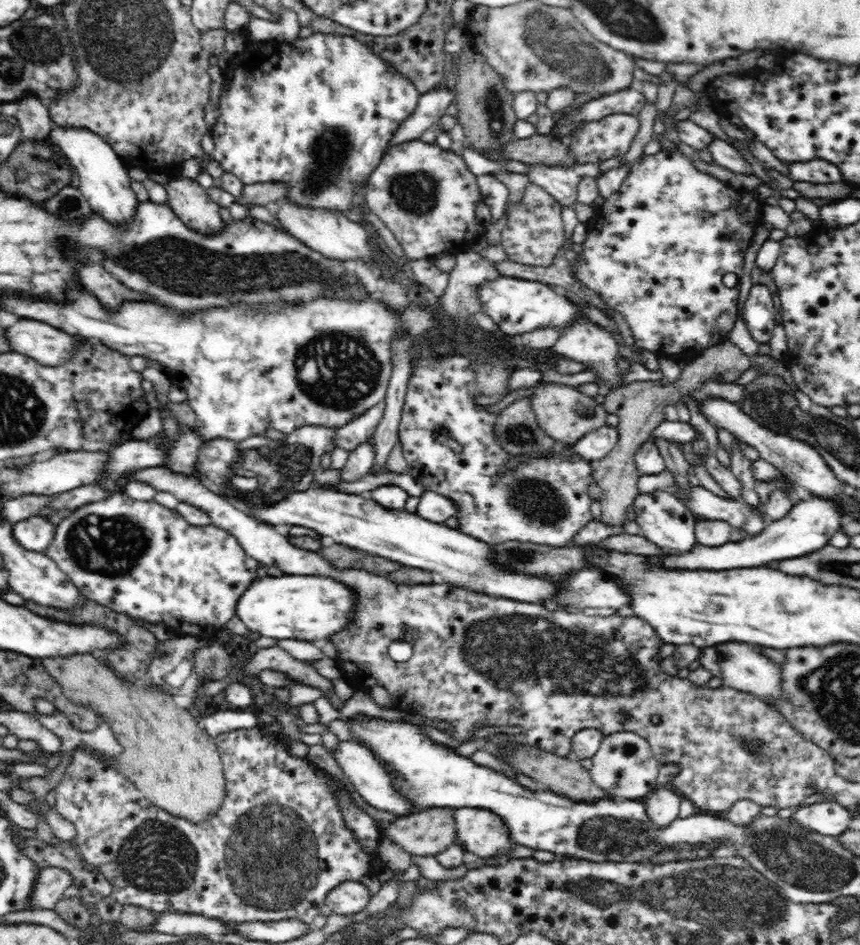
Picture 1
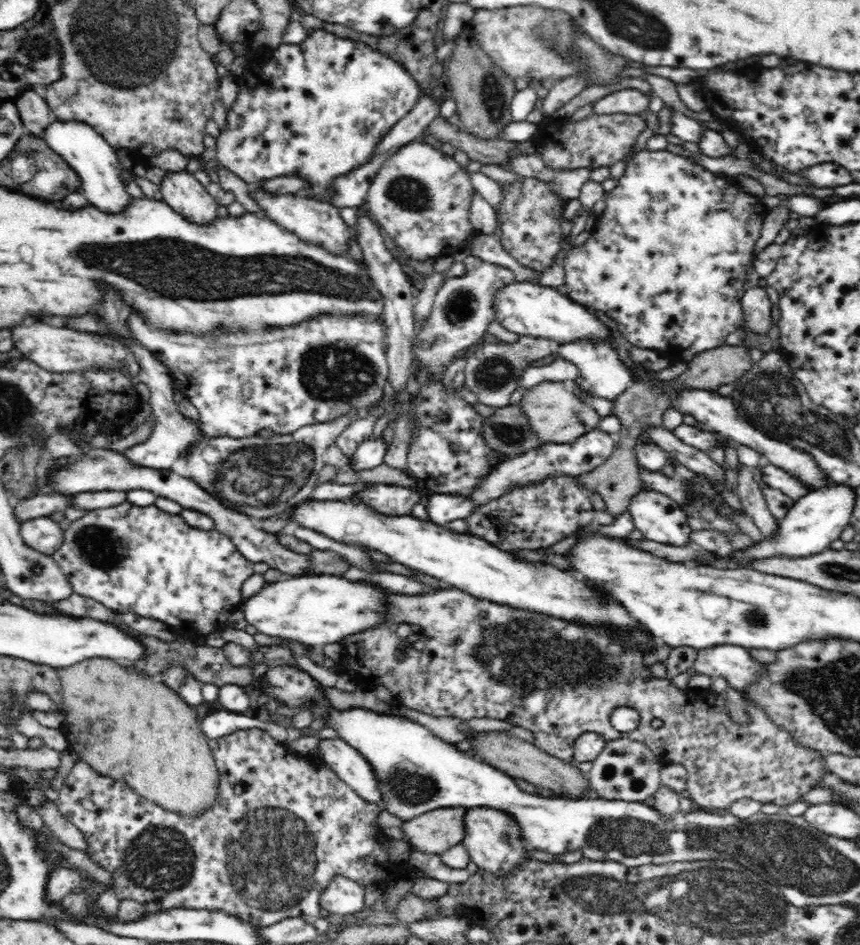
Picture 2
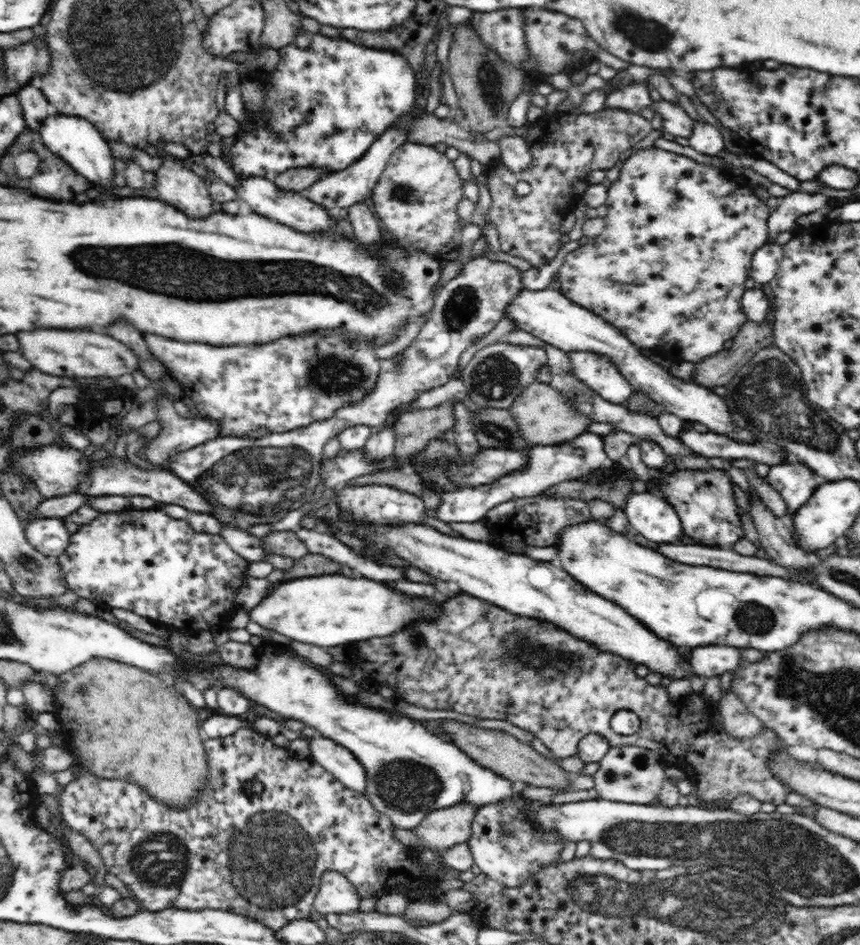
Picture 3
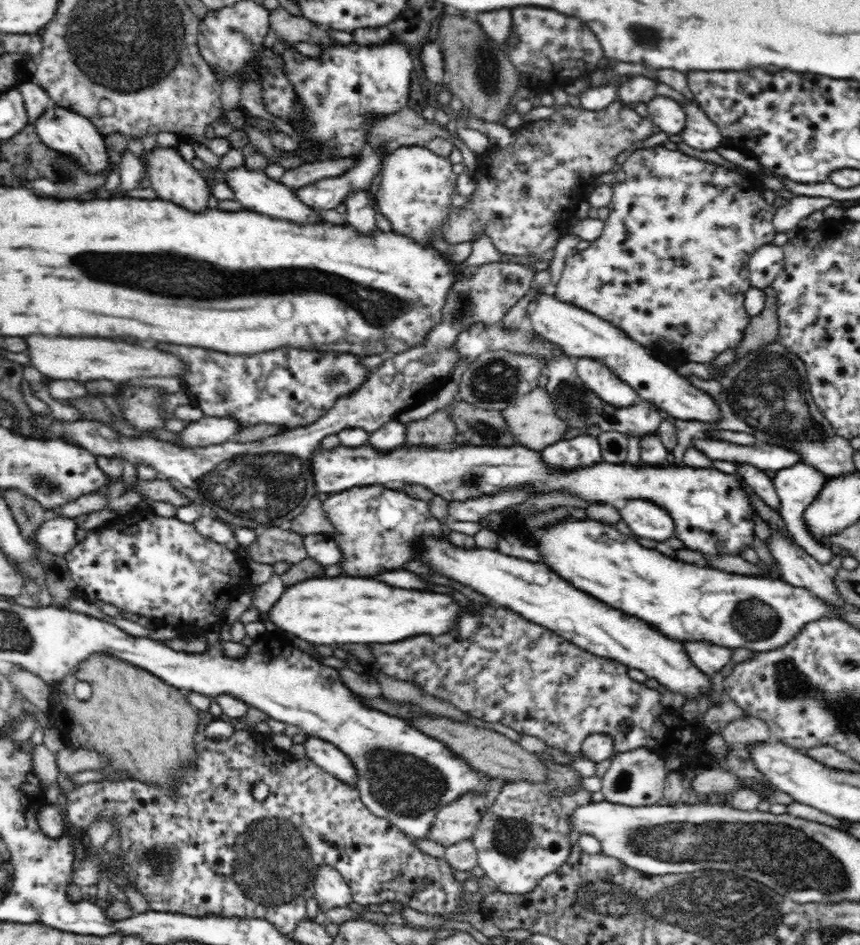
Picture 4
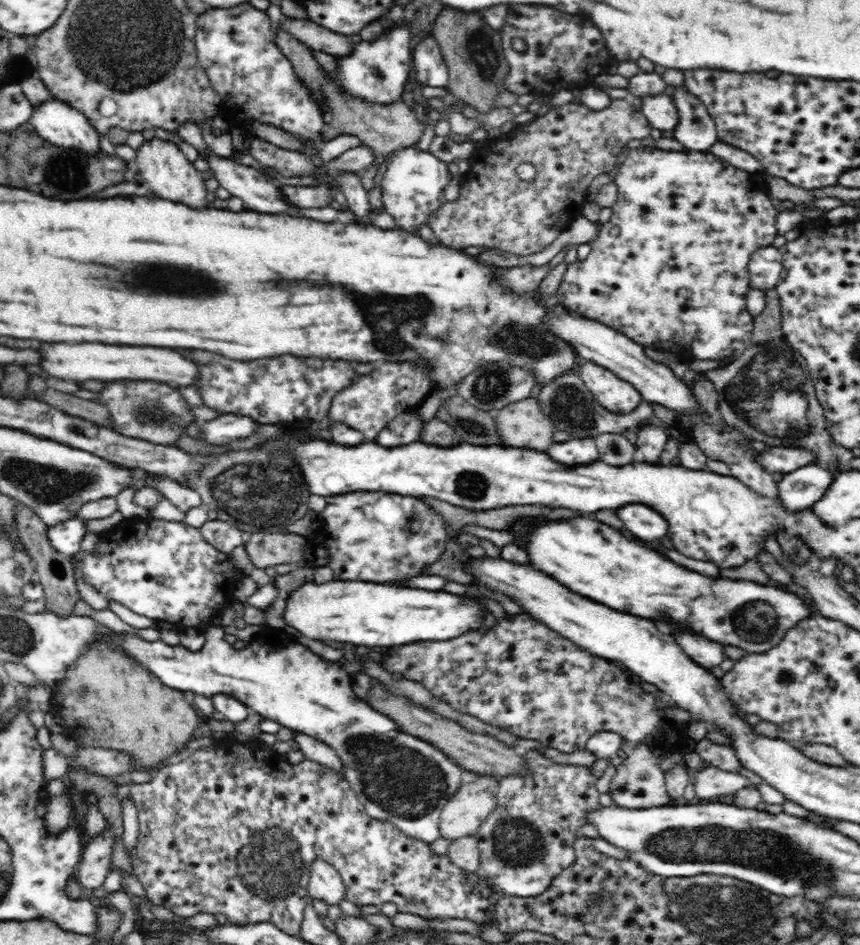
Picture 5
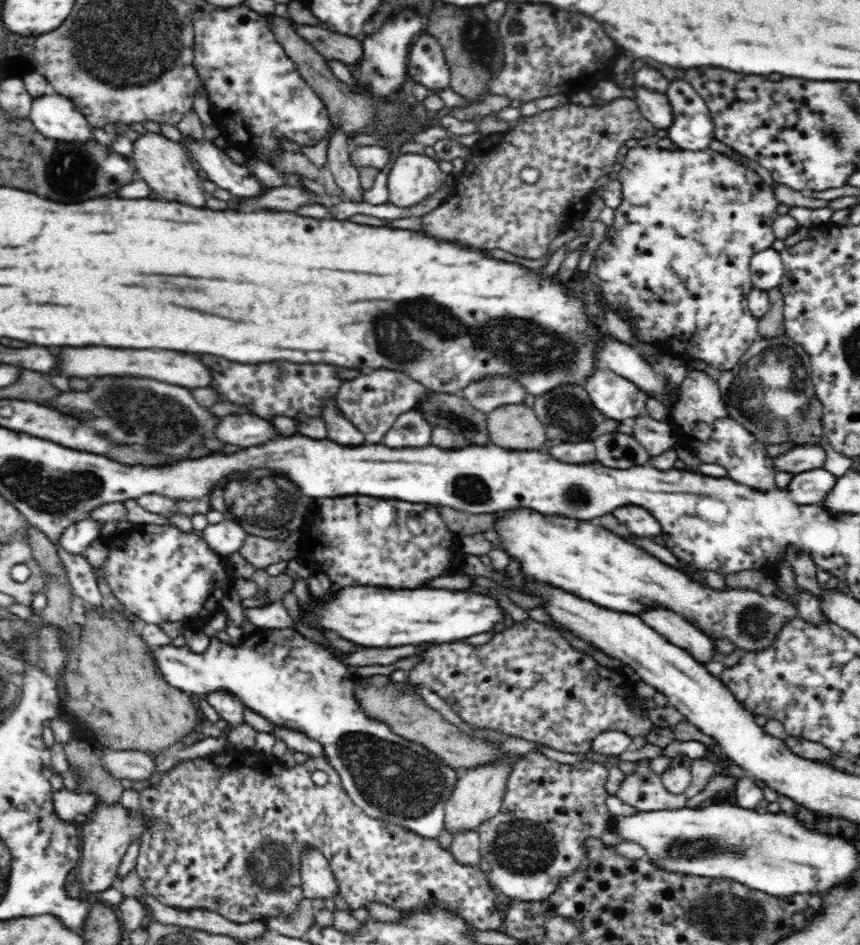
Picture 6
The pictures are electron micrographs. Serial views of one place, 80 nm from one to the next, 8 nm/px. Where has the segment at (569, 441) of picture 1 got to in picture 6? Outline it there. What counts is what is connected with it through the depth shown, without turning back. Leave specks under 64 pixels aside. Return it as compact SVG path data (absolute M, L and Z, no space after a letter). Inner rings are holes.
M508 404L486 413L487 431L492 445L516 449L540 448L544 438L543 421L538 420L533 407Z

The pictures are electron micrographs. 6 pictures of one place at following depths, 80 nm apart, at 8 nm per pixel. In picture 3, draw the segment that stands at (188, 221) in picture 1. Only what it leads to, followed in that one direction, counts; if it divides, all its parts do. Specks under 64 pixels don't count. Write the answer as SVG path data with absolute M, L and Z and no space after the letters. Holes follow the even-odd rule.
M173 155L162 156L163 163L155 171L154 184L159 198L188 216L202 218L212 214L213 199L199 169L186 167Z

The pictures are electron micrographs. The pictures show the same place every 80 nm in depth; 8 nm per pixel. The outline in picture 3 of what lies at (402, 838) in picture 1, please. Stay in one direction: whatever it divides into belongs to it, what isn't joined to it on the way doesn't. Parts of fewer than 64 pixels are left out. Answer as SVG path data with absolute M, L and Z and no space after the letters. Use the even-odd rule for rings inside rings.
M460 803L441 808L424 816L414 828L420 842L426 849L442 852L467 843L472 834L472 820L476 818L479 806L476 803Z

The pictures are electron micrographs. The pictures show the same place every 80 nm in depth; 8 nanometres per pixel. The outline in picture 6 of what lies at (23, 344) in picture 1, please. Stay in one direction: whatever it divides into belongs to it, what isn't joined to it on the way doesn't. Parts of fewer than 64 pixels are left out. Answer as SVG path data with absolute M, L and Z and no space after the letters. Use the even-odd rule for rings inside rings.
M88 346L88 348L62 348L58 352L60 366L58 370L66 376L142 376L154 378L160 382L184 386L184 388L206 388L212 382L212 372L198 360L188 354L180 352L166 352L166 350L132 350L132 348L102 348L102 346Z

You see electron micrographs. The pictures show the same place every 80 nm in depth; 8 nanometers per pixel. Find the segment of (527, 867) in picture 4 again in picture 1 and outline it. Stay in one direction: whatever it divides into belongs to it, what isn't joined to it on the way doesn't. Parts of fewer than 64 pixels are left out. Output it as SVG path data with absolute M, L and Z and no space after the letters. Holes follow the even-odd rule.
M456 808L454 809L456 819L458 841L472 853L476 858L485 860L486 864L499 864L510 860L512 844L508 827L496 813L483 808Z

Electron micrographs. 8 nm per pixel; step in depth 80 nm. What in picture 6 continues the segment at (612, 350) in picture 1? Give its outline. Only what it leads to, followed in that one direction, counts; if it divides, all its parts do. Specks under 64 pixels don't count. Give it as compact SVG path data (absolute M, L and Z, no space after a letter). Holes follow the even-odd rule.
M599 366L595 374L586 380L584 388L594 406L612 420L648 415L646 402L651 401L650 395L603 366Z

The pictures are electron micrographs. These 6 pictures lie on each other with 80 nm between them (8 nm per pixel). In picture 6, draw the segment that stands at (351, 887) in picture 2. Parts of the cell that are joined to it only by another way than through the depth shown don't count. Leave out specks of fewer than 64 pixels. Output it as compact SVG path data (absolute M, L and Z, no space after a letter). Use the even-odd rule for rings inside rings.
M306 848L299 859L304 897L326 899L339 893L336 877L326 857L313 848Z

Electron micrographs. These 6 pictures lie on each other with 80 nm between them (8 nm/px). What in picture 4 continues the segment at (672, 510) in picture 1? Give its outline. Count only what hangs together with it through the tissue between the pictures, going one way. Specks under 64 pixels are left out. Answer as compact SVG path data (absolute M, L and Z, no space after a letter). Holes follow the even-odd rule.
M627 500L619 514L633 534L640 538L667 542L675 536L674 519L670 513L651 500Z

